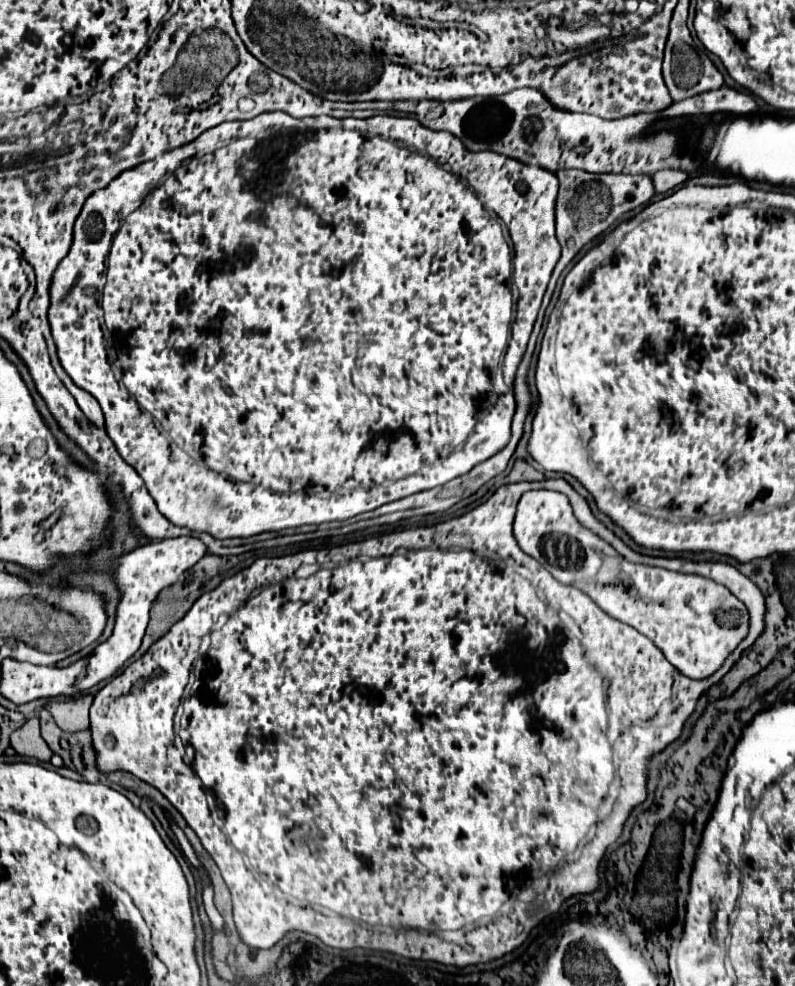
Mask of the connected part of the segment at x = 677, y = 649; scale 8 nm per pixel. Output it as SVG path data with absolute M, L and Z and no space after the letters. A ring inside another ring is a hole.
M527 491L517 505L513 533L519 547L537 559L559 583L577 587L607 615L649 637L663 651L667 661L691 679L703 679L715 673L727 653L731 653L747 633L747 609L727 587L701 575L651 565L633 565L625 559L619 563L619 553L605 539L577 521L569 499L563 493ZM569 547L577 553L569 553ZM607 561L613 561L611 569L603 567ZM633 585L637 593L633 593Z

